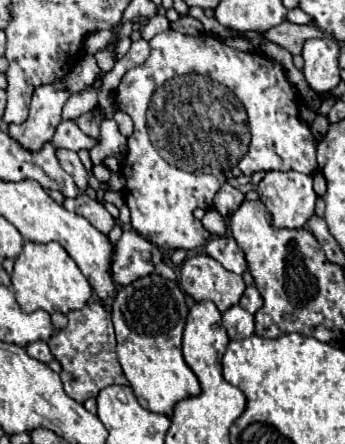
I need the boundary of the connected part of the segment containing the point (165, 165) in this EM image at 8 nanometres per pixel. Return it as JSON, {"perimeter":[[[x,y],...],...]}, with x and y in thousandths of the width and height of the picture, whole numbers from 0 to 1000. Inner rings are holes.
{"perimeter":[[[510,68],[452,77],[435,90],[429,135],[371,158],[336,203],[342,248],[377,257],[388,270],[388,302],[371,311],[371,342],[348,374],[348,392],[365,405],[359,450],[383,482],[383,514],[464,563],[562,563],[597,550],[614,527],[557,477],[568,468],[609,473],[614,446],[649,405],[696,396],[696,387],[725,392],[730,383],[858,383],[904,392],[922,374],[916,315],[870,270],[858,230],[864,216],[817,144],[794,131],[684,113],[614,77],[545,81]],[[736,266],[742,284],[725,284]]]}

